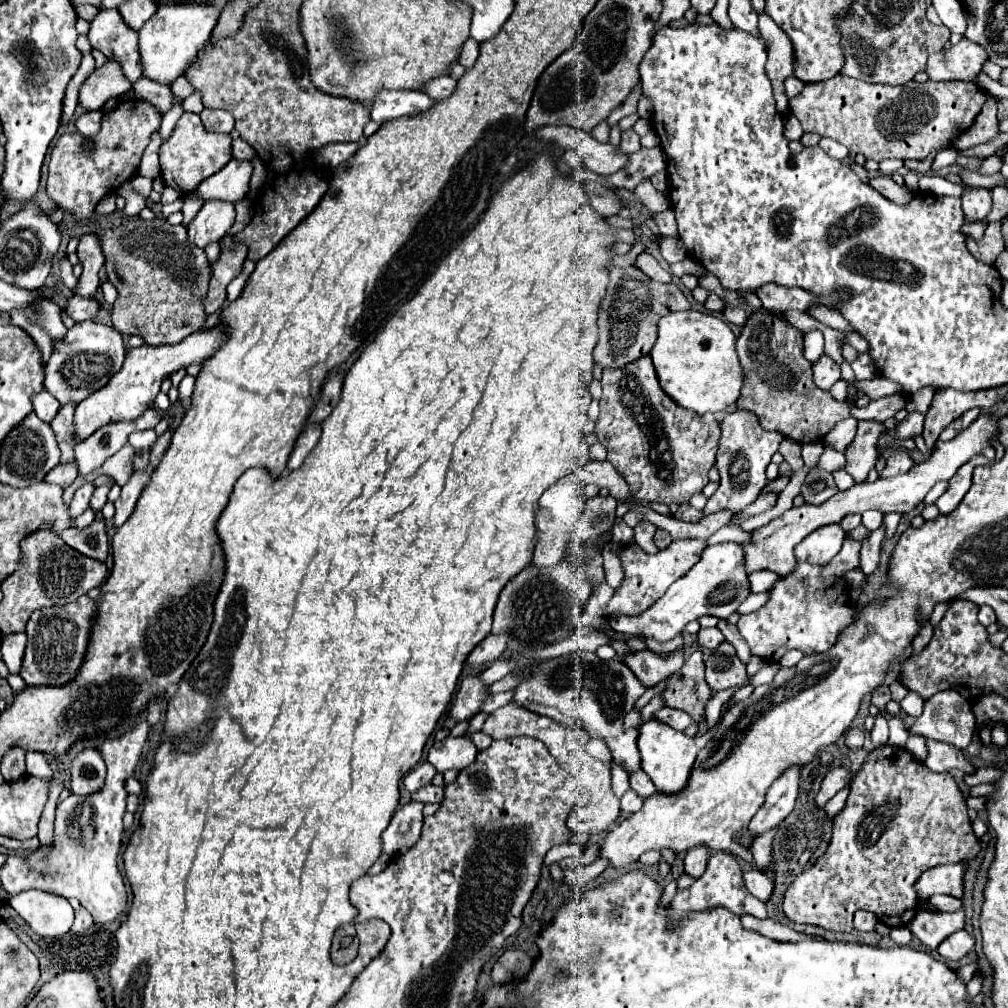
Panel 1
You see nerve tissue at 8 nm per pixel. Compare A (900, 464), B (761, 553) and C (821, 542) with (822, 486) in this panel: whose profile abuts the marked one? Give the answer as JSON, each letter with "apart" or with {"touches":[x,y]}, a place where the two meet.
{"A":"apart","B":{"touches":[822,502]},"C":"apart"}

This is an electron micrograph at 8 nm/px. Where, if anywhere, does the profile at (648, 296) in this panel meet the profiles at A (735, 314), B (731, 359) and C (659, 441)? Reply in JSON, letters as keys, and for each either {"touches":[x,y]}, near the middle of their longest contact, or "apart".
{"A":"apart","B":{"touches":[657,326]},"C":{"touches":[628,363]}}

